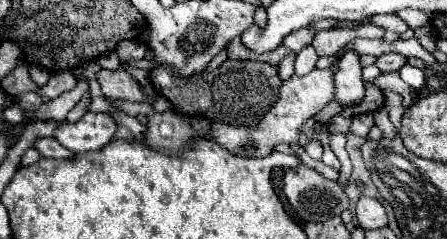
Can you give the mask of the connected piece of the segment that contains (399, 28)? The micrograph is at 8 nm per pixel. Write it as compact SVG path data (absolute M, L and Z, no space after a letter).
M374 16L372 24L374 26L390 26L390 30L396 34L402 34L408 30L408 24L404 20L400 20L398 16Z

